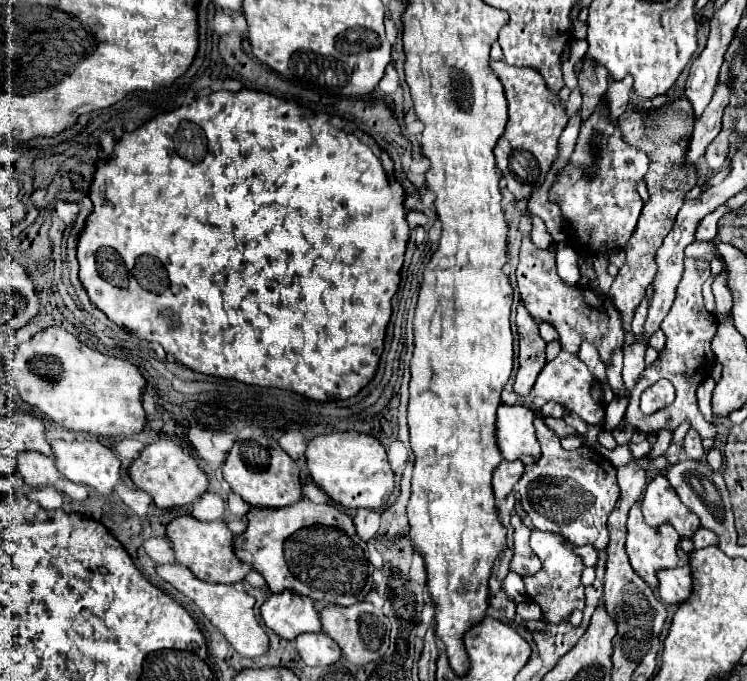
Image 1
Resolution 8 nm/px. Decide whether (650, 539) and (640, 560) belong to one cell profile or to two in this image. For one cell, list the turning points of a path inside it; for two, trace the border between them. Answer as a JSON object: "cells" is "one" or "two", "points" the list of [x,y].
{"cells":"one","points":[[645,550]]}

